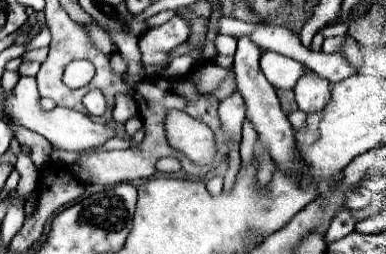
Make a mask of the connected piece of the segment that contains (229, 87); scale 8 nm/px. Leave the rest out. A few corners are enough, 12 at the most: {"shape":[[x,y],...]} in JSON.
{"shape":[[231,67],[224,85],[210,95],[216,101],[224,101],[236,91],[234,70]]}

